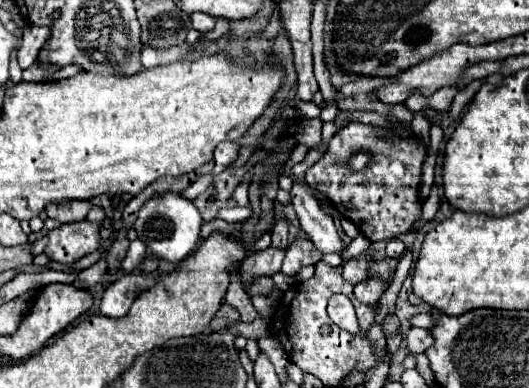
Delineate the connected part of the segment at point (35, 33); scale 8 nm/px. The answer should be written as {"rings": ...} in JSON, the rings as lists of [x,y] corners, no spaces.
{"rings":[[[27,25],[23,29],[23,47],[21,47],[19,55],[17,55],[21,69],[27,69],[37,61],[37,55],[39,55],[39,51],[45,45],[47,39],[49,39],[49,27]]]}

